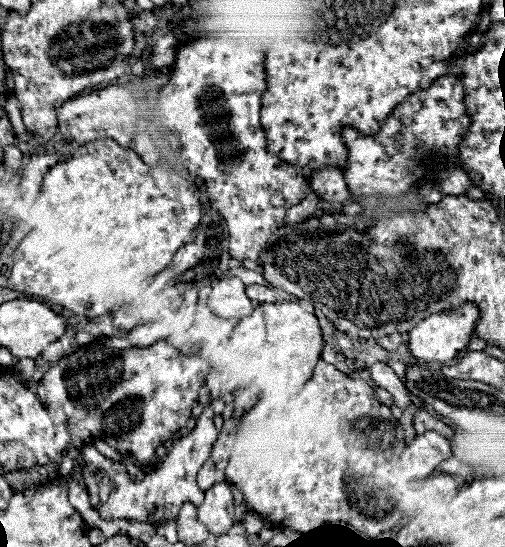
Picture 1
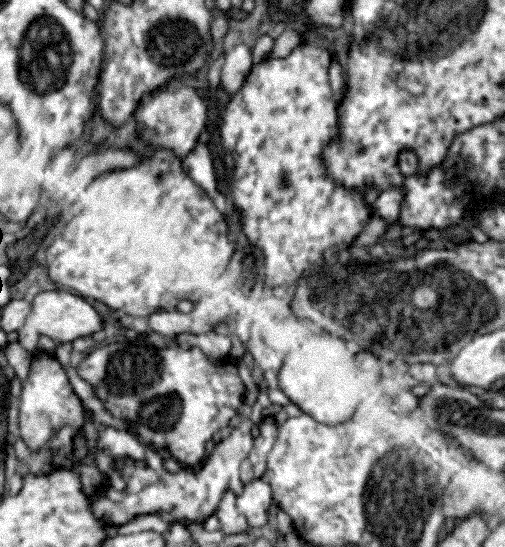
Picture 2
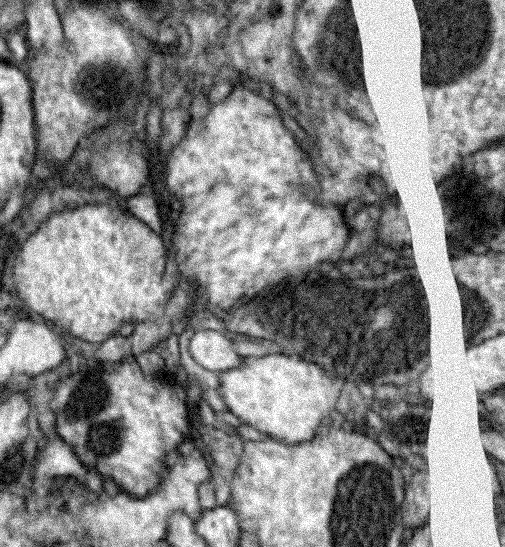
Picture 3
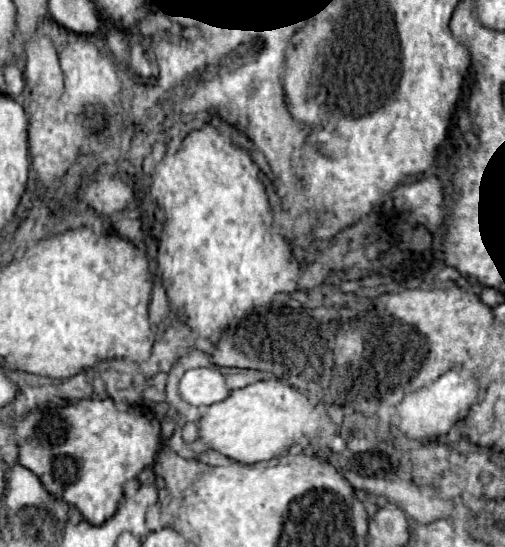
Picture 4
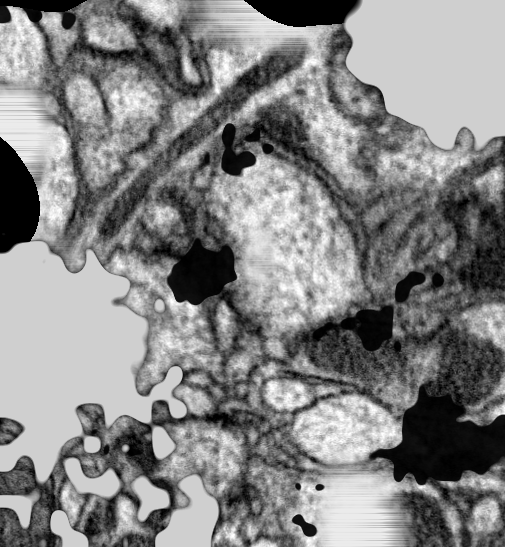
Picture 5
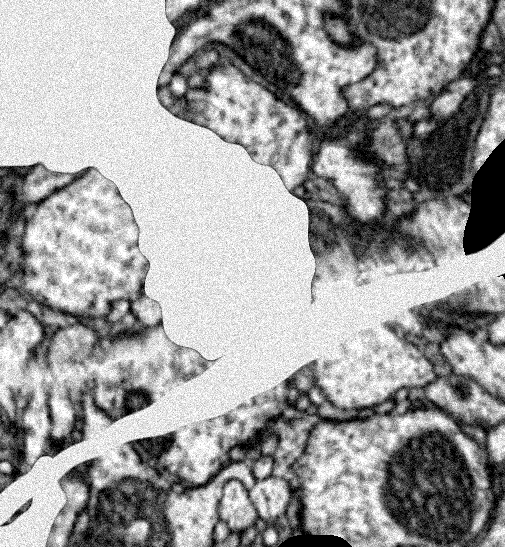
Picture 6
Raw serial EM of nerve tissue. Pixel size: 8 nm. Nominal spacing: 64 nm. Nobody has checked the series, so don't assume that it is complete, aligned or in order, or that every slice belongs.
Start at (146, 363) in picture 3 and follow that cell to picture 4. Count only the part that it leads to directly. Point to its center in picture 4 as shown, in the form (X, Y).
(133, 396)

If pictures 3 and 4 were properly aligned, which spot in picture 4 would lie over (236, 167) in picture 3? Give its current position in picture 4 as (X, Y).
(206, 185)

